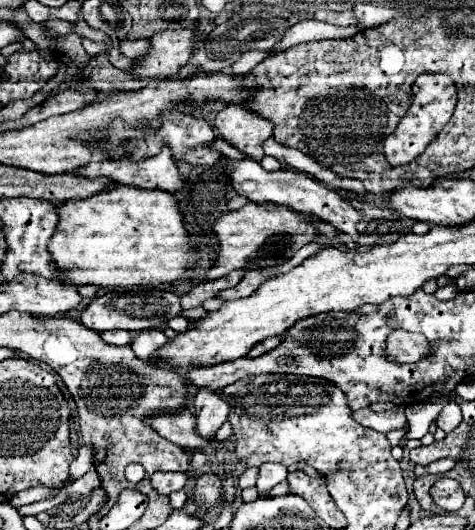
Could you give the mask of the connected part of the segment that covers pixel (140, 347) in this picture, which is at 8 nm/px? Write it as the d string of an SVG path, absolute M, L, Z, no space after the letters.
M155 329L155 331L141 331L141 333L135 337L135 341L131 343L131 347L133 347L133 351L135 351L135 355L137 355L139 359L143 359L143 361L153 361L153 363L159 363L159 365L167 367L167 363L161 363L161 361L157 361L157 359L153 359L155 351L159 351L165 343L167 343L165 333L159 331L159 329Z

